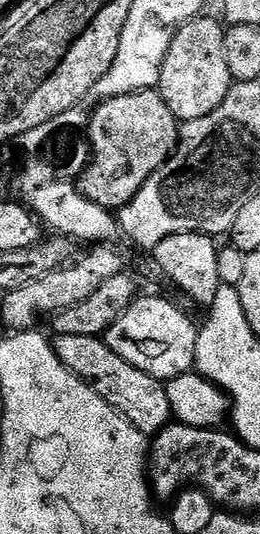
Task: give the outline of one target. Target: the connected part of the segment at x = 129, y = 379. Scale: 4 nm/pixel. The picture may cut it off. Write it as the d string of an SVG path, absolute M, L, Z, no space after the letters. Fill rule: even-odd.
M58 335L53 341L57 359L65 363L65 367L75 377L87 382L109 407L113 407L127 417L129 423L137 427L144 435L154 435L159 433L166 425L172 424L173 414L167 386L164 382L158 381L153 375L145 375L133 363L125 363L117 351L113 351L107 346L103 337L90 337L89 335Z

